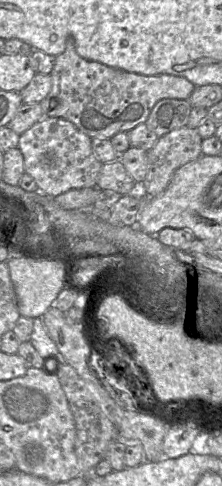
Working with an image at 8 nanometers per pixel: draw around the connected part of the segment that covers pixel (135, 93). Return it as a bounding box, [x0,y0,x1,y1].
[40,40,196,139]

